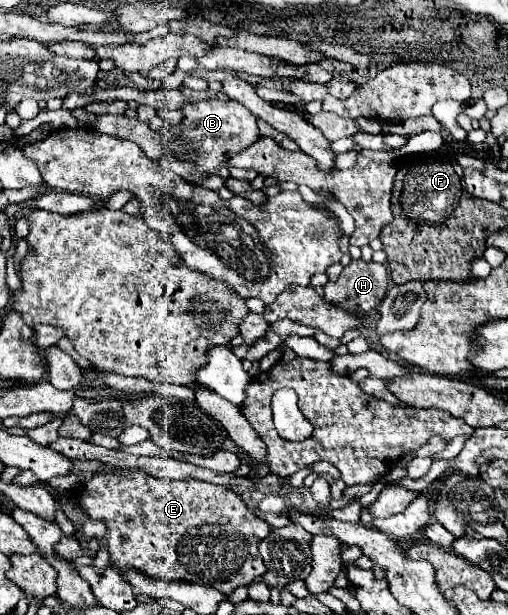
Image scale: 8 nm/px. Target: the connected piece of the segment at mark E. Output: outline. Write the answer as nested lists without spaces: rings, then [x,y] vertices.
[[[120,469],[122,471],[122,477],[116,477],[116,475],[110,475],[108,471],[102,471],[102,475],[94,475],[80,491],[74,493],[74,501],[92,517],[92,519],[106,519],[108,527],[110,527],[110,533],[108,533],[108,551],[110,551],[110,565],[114,565],[116,569],[124,571],[128,567],[136,567],[136,569],[142,569],[144,573],[148,573],[150,577],[160,577],[164,581],[190,581],[190,583],[196,583],[196,585],[210,585],[222,593],[230,593],[234,591],[236,587],[242,587],[242,585],[250,585],[254,579],[262,577],[266,573],[266,567],[262,563],[262,557],[258,553],[258,543],[270,533],[270,525],[256,517],[242,501],[240,497],[226,489],[226,487],[220,487],[220,485],[212,485],[212,483],[206,483],[206,481],[196,481],[196,479],[182,479],[182,481],[174,481],[174,479],[156,479],[156,477],[150,477],[142,471],[130,471],[130,469]]]

